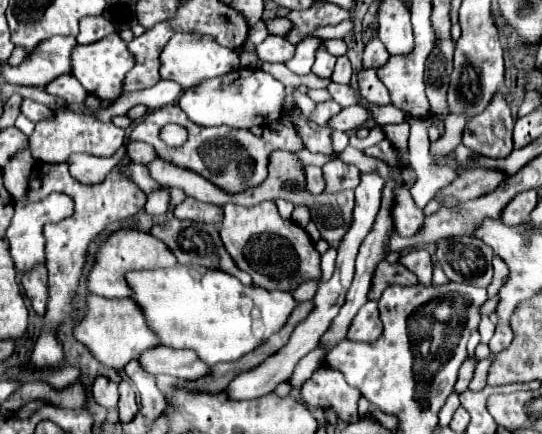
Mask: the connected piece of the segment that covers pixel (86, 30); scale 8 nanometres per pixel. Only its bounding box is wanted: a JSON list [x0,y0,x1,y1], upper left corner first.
[76,16,116,44]

